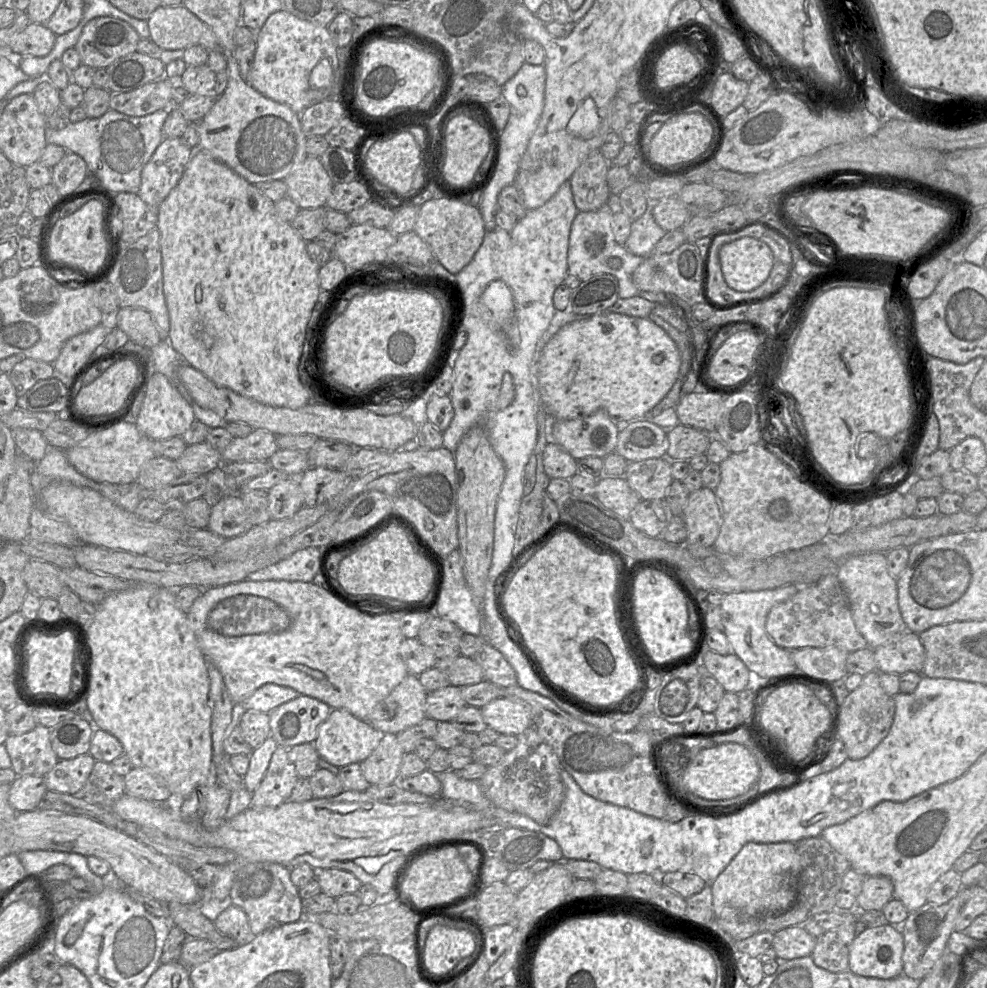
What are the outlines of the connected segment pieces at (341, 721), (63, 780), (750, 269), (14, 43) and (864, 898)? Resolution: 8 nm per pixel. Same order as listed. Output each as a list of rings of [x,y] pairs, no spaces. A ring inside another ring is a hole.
[[[332,709],[327,719],[319,726],[314,741],[319,756],[330,764],[343,767],[363,762],[378,746],[382,734],[366,720],[361,720],[345,709]]]
[[[89,753],[59,760],[44,776],[47,790],[70,795],[81,793],[95,762]]]
[[[743,237],[719,250],[722,274],[727,285],[737,292],[759,288],[769,277],[775,257],[769,246],[752,237]]]
[[[30,22],[12,39],[10,48],[19,55],[46,56],[53,48],[56,35],[46,26]]]
[[[886,876],[865,877],[856,905],[860,911],[882,911],[894,897],[894,885]]]

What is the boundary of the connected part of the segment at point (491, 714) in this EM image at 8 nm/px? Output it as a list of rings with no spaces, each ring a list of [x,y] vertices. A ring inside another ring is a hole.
[[[498,697],[480,708],[487,727],[499,734],[519,735],[532,726],[528,708],[505,697]]]

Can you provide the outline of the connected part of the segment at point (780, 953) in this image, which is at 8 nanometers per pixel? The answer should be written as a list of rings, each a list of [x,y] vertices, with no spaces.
[[[803,925],[790,926],[774,934],[772,948],[780,961],[811,956],[816,938]]]

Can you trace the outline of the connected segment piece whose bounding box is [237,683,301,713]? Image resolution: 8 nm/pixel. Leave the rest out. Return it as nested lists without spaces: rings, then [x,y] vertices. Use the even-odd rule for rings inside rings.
[[[267,683],[259,687],[250,697],[237,705],[237,710],[257,710],[270,713],[281,704],[284,704],[301,695],[295,689]]]

